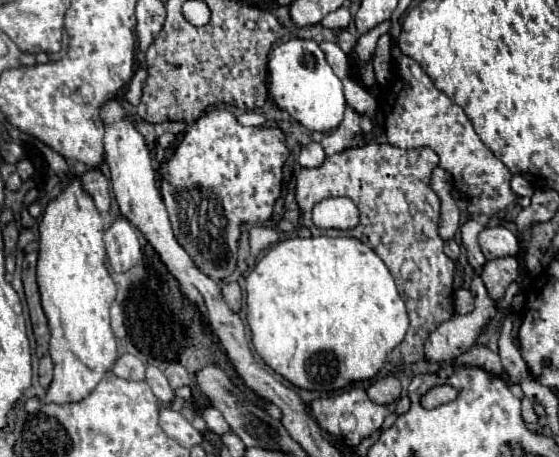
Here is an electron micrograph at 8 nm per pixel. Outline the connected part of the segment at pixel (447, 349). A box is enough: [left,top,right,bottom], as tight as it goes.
[425,274,495,362]

